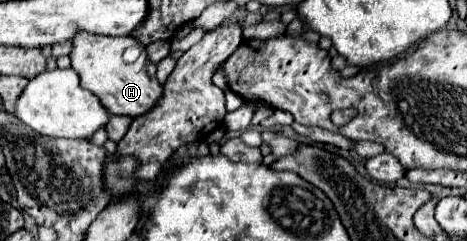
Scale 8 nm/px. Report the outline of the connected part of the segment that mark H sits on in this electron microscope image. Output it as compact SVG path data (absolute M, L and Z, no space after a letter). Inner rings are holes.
M77 31L73 37L73 49L71 49L71 67L77 71L81 85L95 93L103 107L113 115L129 115L137 117L145 111L149 111L157 97L161 97L161 83L155 79L155 65L151 65L145 47L135 37L103 37L93 35L87 31ZM129 47L141 47L141 55L133 63L123 61L123 53Z

